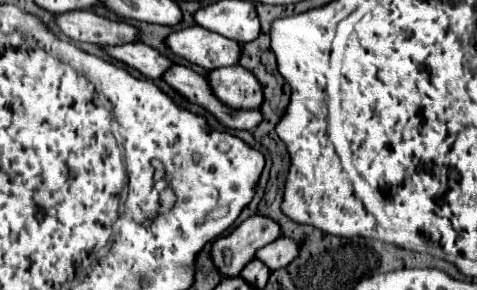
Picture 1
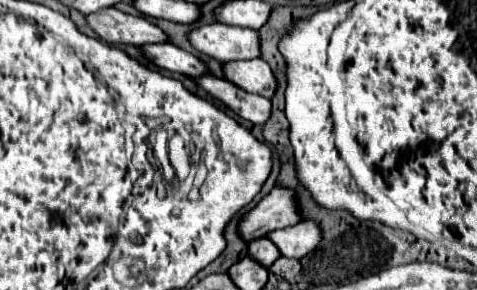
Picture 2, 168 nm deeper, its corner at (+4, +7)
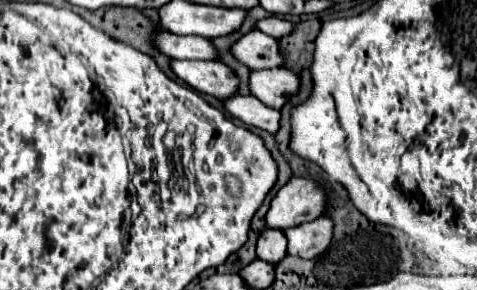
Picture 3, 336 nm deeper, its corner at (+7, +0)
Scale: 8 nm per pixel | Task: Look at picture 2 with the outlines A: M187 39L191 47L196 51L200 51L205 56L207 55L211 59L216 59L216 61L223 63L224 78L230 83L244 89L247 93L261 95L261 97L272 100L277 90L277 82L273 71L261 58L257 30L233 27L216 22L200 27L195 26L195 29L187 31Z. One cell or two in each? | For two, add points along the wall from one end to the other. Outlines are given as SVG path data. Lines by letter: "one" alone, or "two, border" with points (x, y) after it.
A: two, border (260, 58), (228, 60), (223, 64)

